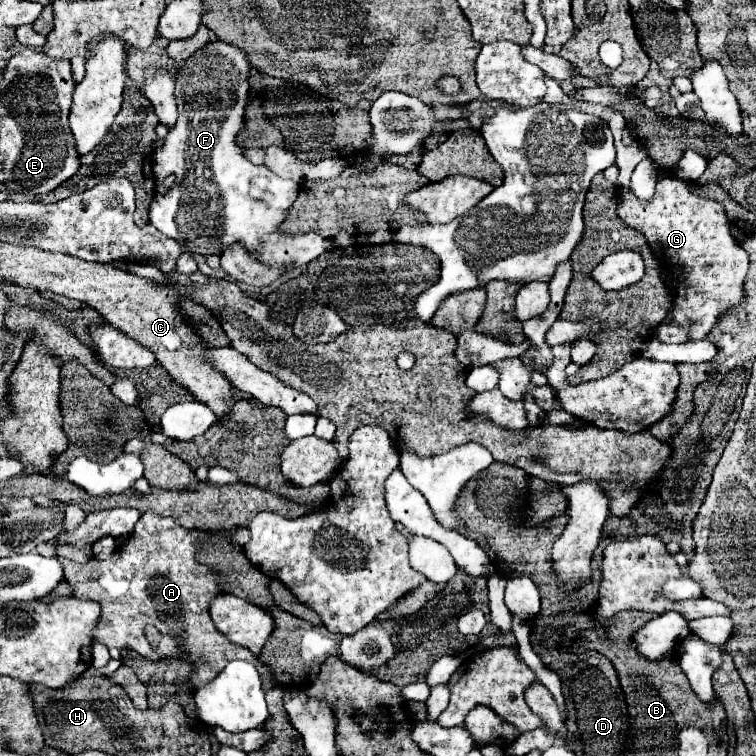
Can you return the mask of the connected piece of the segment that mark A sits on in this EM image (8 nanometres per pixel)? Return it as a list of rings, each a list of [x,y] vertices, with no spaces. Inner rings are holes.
[[[146,512],[138,520],[132,536],[134,540],[116,548],[108,560],[90,558],[86,564],[76,564],[60,558],[66,582],[74,588],[74,594],[82,600],[98,602],[102,608],[92,638],[108,648],[130,648],[148,660],[178,658],[188,664],[204,660],[216,672],[220,672],[230,660],[250,660],[260,670],[262,690],[268,692],[274,688],[278,682],[272,668],[262,664],[250,650],[226,640],[226,636],[222,636],[210,620],[210,600],[222,592],[214,572],[208,566],[198,564],[194,558],[206,532],[186,530],[180,528],[174,518],[162,518]],[[148,624],[156,626],[160,632],[160,644],[156,650],[150,648],[150,642],[144,636],[144,628]]]

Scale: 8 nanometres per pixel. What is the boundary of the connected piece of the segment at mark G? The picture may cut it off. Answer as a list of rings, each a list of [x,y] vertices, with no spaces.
[[[664,178],[658,182],[656,196],[650,202],[638,200],[632,192],[622,192],[618,216],[626,226],[646,236],[662,264],[676,268],[678,278],[672,320],[688,330],[688,340],[706,338],[726,310],[744,304],[742,288],[748,272],[748,254],[730,236],[730,222],[722,204],[692,194],[688,182],[680,178]]]

